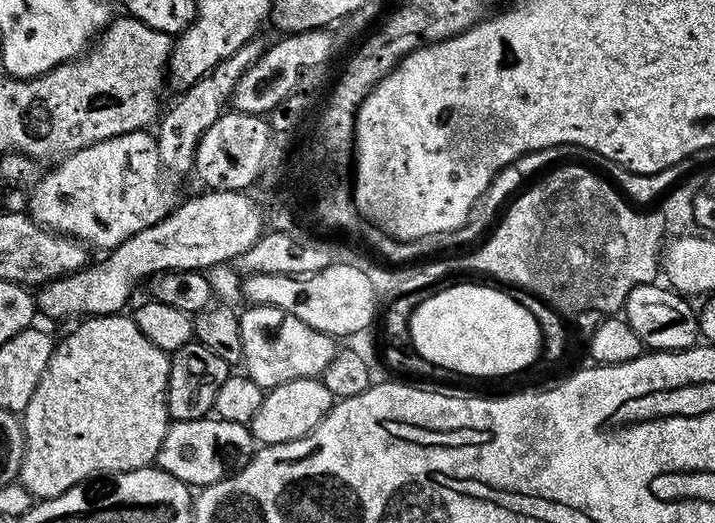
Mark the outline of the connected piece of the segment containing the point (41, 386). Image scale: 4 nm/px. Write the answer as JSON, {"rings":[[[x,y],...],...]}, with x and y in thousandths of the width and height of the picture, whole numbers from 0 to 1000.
{"rings":[[[173,600],[159,604],[136,604],[133,608],[119,610],[116,616],[108,618],[101,637],[88,652],[87,648],[78,660],[78,675],[73,679],[73,688],[67,696],[67,706],[60,723],[53,730],[53,738],[48,746],[48,753],[42,761],[42,769],[36,776],[36,784],[31,792],[31,816],[34,822],[34,839],[36,855],[34,860],[34,885],[28,891],[27,924],[39,939],[41,946],[52,958],[81,954],[83,948],[92,945],[101,931],[122,927],[123,918],[129,918],[133,910],[161,912],[171,902],[179,902],[179,887],[185,887],[185,834],[196,834],[196,803],[213,803],[213,795],[225,801],[227,795],[227,759],[235,748],[235,717],[239,713],[239,686],[235,681],[224,688],[231,677],[225,665],[220,665],[214,658],[207,665],[210,652],[204,658],[196,658],[196,646],[200,635],[196,633],[196,621],[189,620],[189,610],[180,608]]]}

